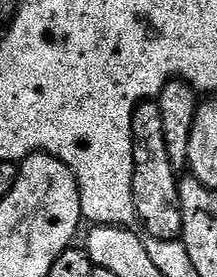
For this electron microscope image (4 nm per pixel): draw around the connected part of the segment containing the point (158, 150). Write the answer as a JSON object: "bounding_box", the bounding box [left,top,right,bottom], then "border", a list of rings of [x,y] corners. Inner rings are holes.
{"bounding_box":[131,100,181,234],"border":[[[148,100],[135,107],[131,135],[135,137],[135,175],[131,181],[131,198],[135,203],[138,221],[152,221],[153,229],[167,234],[180,225],[181,199],[179,200],[179,186],[175,183],[176,167],[167,158],[158,101]],[[155,214],[159,215],[155,218]]]}

